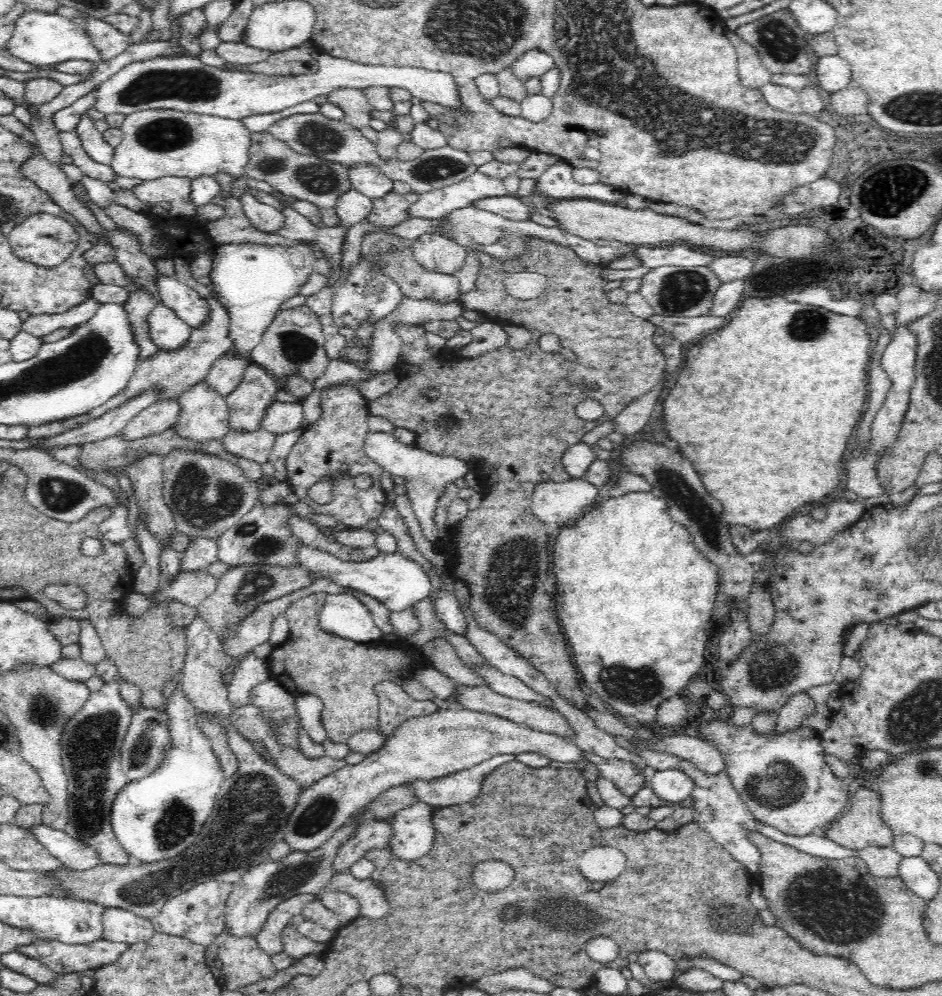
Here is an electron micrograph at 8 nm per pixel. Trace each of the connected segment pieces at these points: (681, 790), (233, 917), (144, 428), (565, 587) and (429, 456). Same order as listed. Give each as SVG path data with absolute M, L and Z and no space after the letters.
M674 769L654 771L650 782L654 794L665 802L681 803L691 797L693 790L692 779L684 771Z
M368 808L354 814L347 824L334 832L332 838L326 840L324 845L310 852L298 852L292 850L286 858L274 862L268 860L261 862L258 866L253 866L240 878L239 882L234 883L234 888L230 893L225 908L225 926L229 928L229 934L236 938L242 936L256 937L266 924L268 914L287 898L292 898L299 894L312 894L320 899L326 907L333 910L337 916L340 926L346 926L354 922L361 915L360 903L348 893L338 893L337 890L330 890L328 884L334 874L333 862L336 858L340 845L343 845L355 832L356 829L364 822L360 818L364 816Z
M179 398L156 402L136 413L119 432L124 440L138 440L152 434L160 434L174 426L180 414Z
M631 492L619 497L603 497L590 507L590 511L582 514L573 523L565 525L558 533L554 552L552 552L552 570L556 574L556 608L566 642L572 648L574 665L578 673L604 702L608 702L623 717L634 716L638 722L649 725L656 721L656 710L664 700L673 696L683 696L690 679L704 665L706 650L706 632L704 626L712 614L714 600L718 590L718 582L722 583L720 568L710 562L695 546L692 535L682 524L674 522L670 516L668 505L662 497L650 492Z
M374 432L367 434L364 450L370 459L380 465L386 472L392 475L402 476L405 480L406 495L409 497L414 509L416 518L420 523L424 537L434 544L443 540L444 535L436 528L434 524L434 512L436 512L436 504L440 500L440 496L444 494L446 484L458 480L468 474L469 466L467 461L440 454L434 454L426 450L422 450L414 444L407 445L400 442L390 432Z

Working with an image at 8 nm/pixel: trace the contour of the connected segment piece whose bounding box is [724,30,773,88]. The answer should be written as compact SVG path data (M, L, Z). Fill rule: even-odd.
M725 30L732 46L737 52L737 67L741 85L744 88L762 88L770 82L770 71L762 64L758 51L747 42L744 42L735 31Z

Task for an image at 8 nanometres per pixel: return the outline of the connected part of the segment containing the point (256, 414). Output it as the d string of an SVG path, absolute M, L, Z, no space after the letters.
M251 363L244 371L242 382L225 402L228 408L228 422L234 430L254 432L261 427L263 416L275 397L282 390L281 383L268 369Z

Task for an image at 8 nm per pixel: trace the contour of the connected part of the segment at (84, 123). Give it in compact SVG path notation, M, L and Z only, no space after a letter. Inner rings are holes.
M82 114L82 118L80 118L75 131L80 139L82 139L82 146L92 160L107 165L111 164L115 148L104 141L102 132L99 132L94 127L94 120L89 115Z

